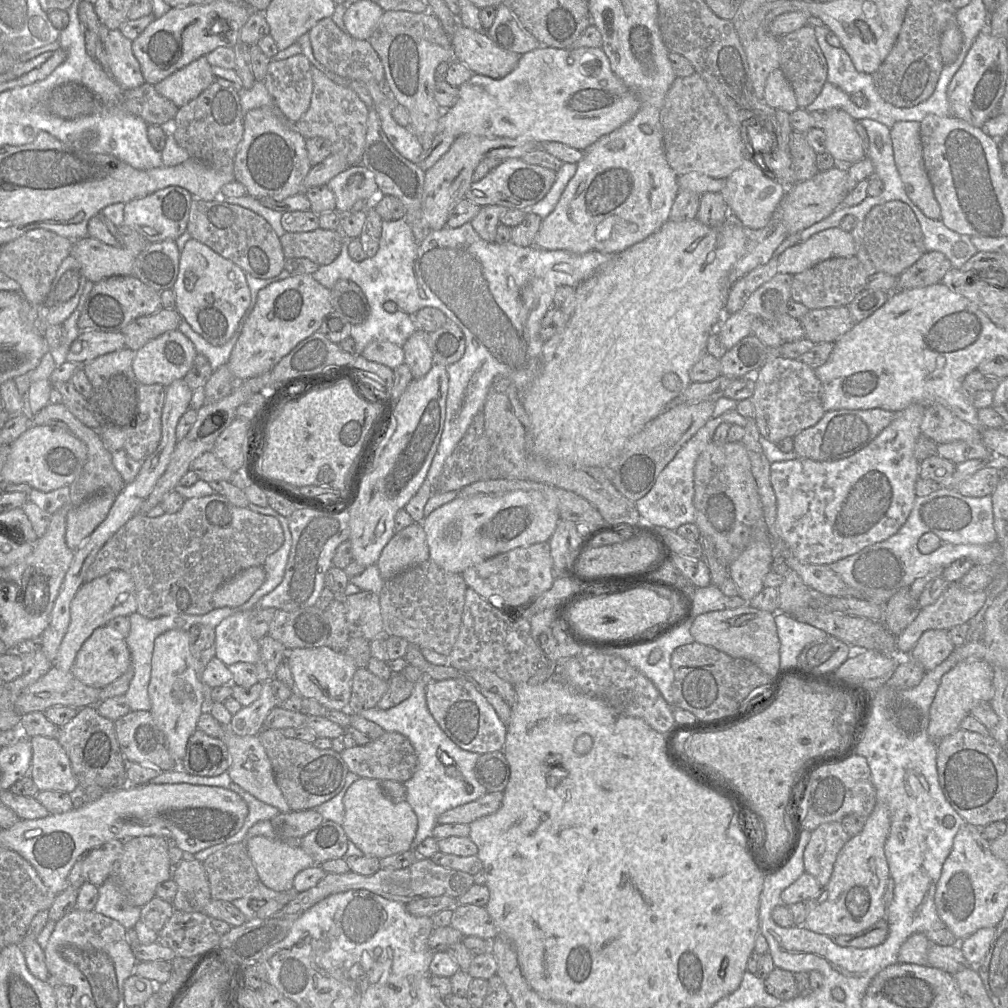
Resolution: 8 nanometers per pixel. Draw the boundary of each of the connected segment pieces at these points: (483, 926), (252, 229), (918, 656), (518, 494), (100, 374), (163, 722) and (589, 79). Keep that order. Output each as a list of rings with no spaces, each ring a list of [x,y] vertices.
[[[457,904],[450,924],[464,936],[478,936],[490,942],[498,936],[493,919],[485,906]]]
[[[193,198],[186,231],[220,256],[232,261],[245,273],[258,279],[269,279],[284,270],[285,257],[279,237],[260,215],[238,205],[215,199]]]
[[[927,630],[919,638],[909,656],[920,662],[927,672],[943,662],[955,648],[948,630]]]
[[[517,490],[503,494],[457,496],[425,517],[422,526],[430,559],[447,572],[462,574],[468,567],[498,554],[517,547],[549,541],[559,521],[555,503],[548,503],[538,492]]]
[[[124,347],[99,356],[81,367],[93,387],[88,402],[98,421],[97,433],[105,448],[111,453],[123,450],[131,458],[142,462],[156,450],[161,439],[161,415],[166,386],[140,383],[132,369],[134,356],[133,350]]]
[[[173,629],[160,634],[154,641],[151,660],[151,677],[148,685],[150,713],[163,732],[169,752],[177,764],[184,759],[188,740],[197,729],[202,714],[203,685],[190,651],[189,632]]]
[[[538,48],[520,55],[515,69],[505,77],[493,79],[474,73],[458,91],[455,105],[444,109],[439,118],[437,133],[449,133],[456,138],[473,134],[528,138],[539,143],[554,141],[580,151],[625,124],[640,107],[638,98],[611,70],[609,58],[602,48]]]

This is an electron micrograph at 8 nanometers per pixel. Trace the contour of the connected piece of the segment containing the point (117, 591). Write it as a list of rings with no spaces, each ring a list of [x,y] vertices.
[[[112,570],[104,576],[84,582],[71,602],[70,624],[53,665],[64,672],[71,671],[78,651],[96,628],[106,626],[115,617],[129,617],[135,612],[137,612],[135,584],[125,571]]]

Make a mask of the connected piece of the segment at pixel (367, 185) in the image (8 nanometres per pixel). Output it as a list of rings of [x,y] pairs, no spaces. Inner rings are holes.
[[[361,165],[348,167],[326,186],[335,195],[337,213],[349,211],[359,200],[373,200],[374,203],[379,193],[373,173]]]

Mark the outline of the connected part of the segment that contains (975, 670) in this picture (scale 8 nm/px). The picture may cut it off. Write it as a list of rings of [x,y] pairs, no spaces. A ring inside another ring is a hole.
[[[984,659],[957,663],[941,678],[929,711],[928,734],[939,742],[960,728],[963,718],[970,714],[978,703],[990,701],[993,696],[993,667]]]

